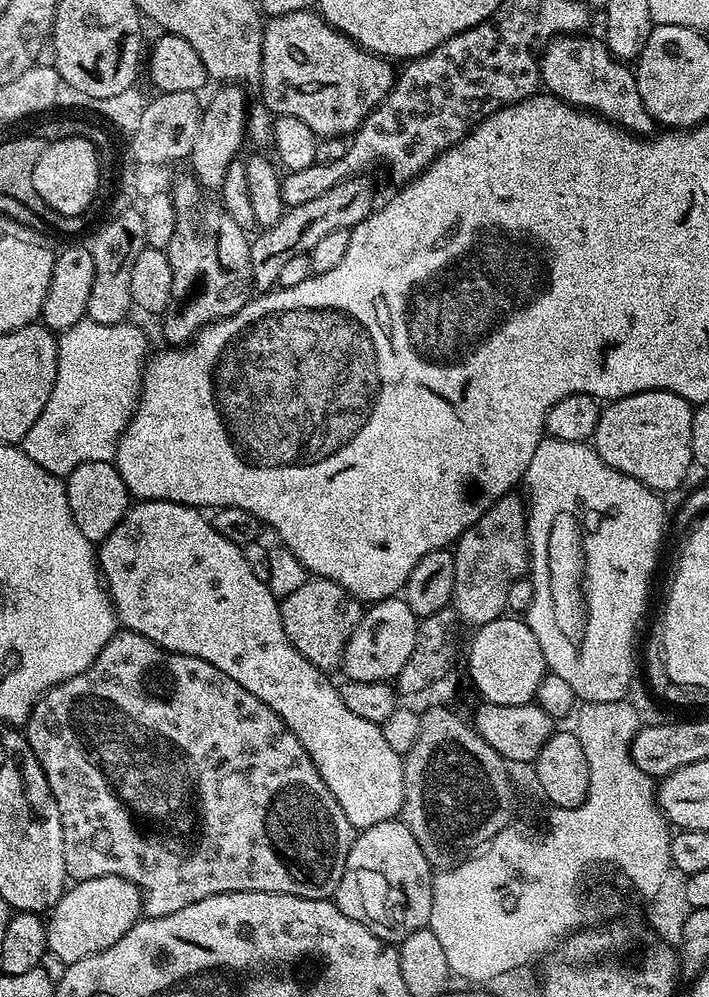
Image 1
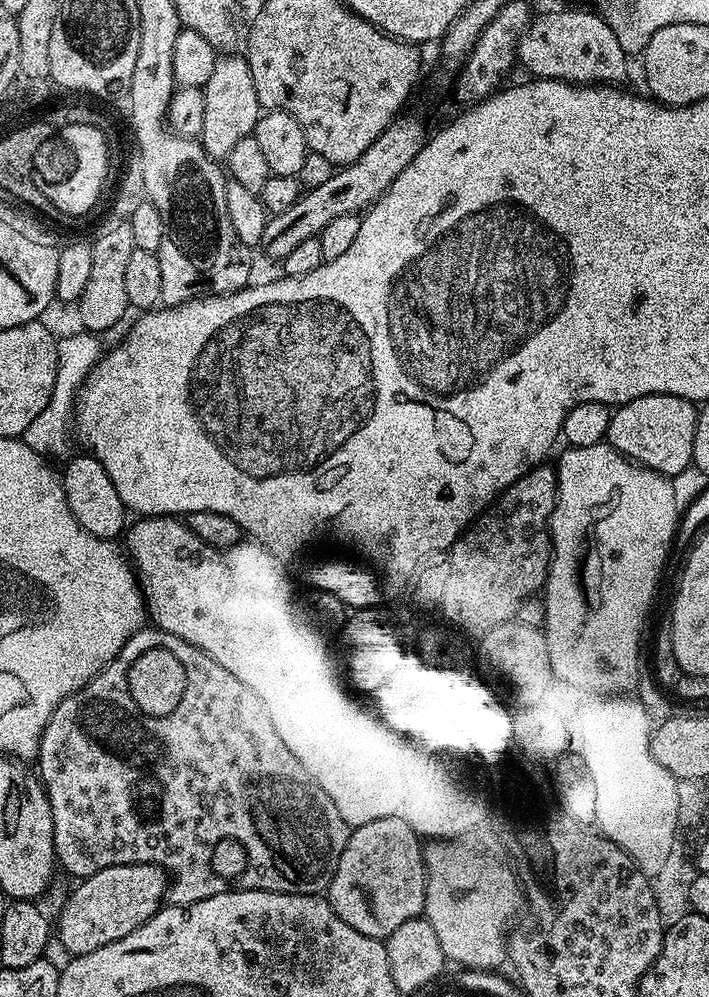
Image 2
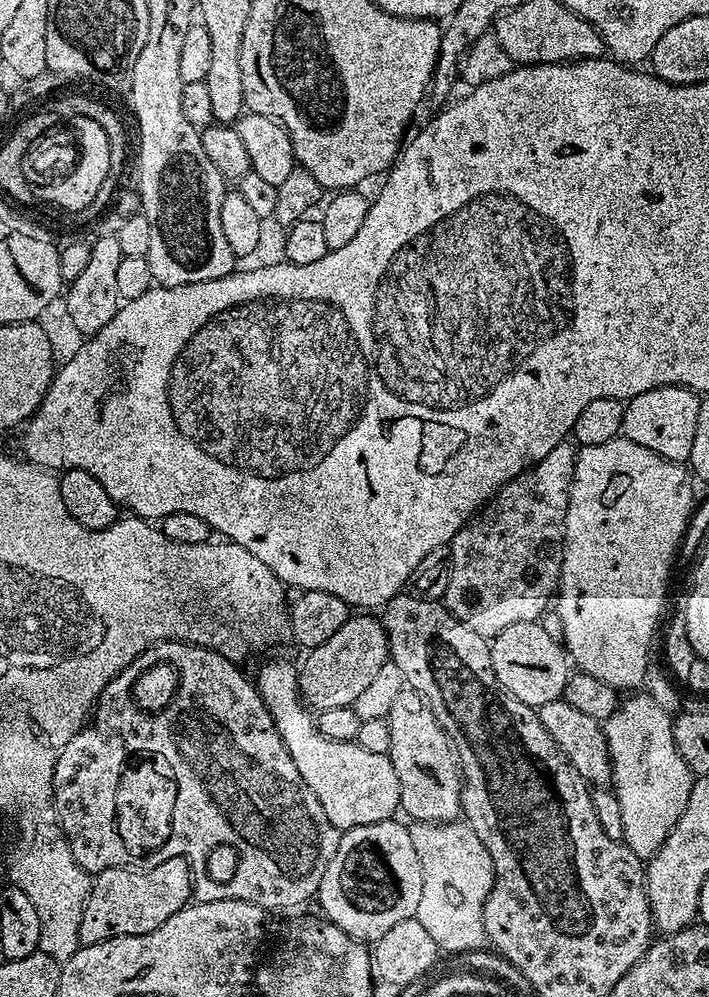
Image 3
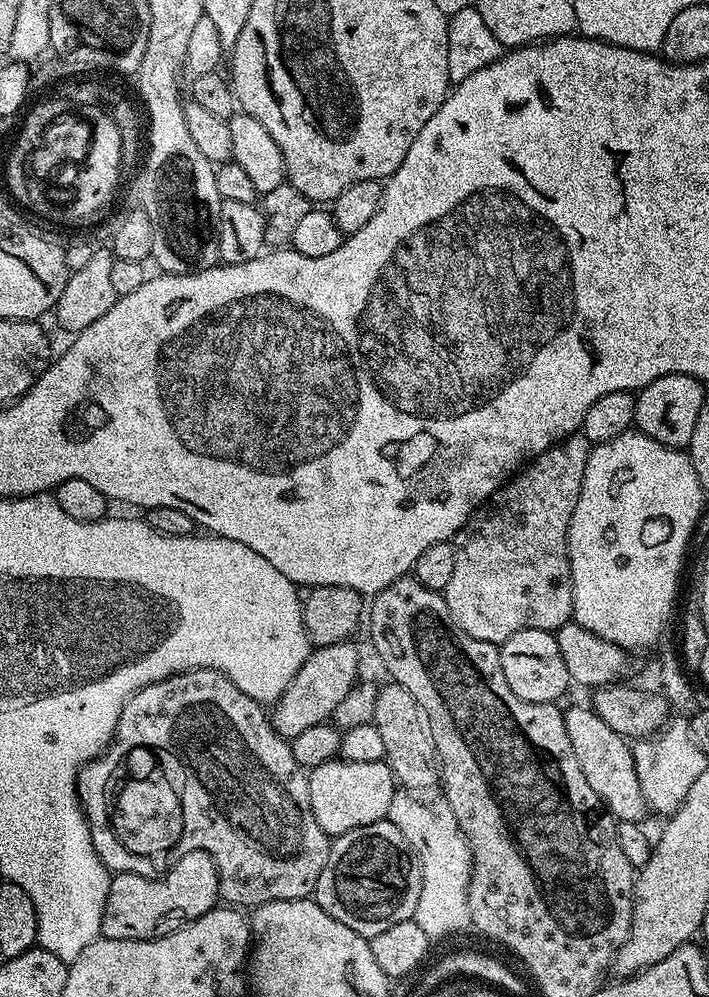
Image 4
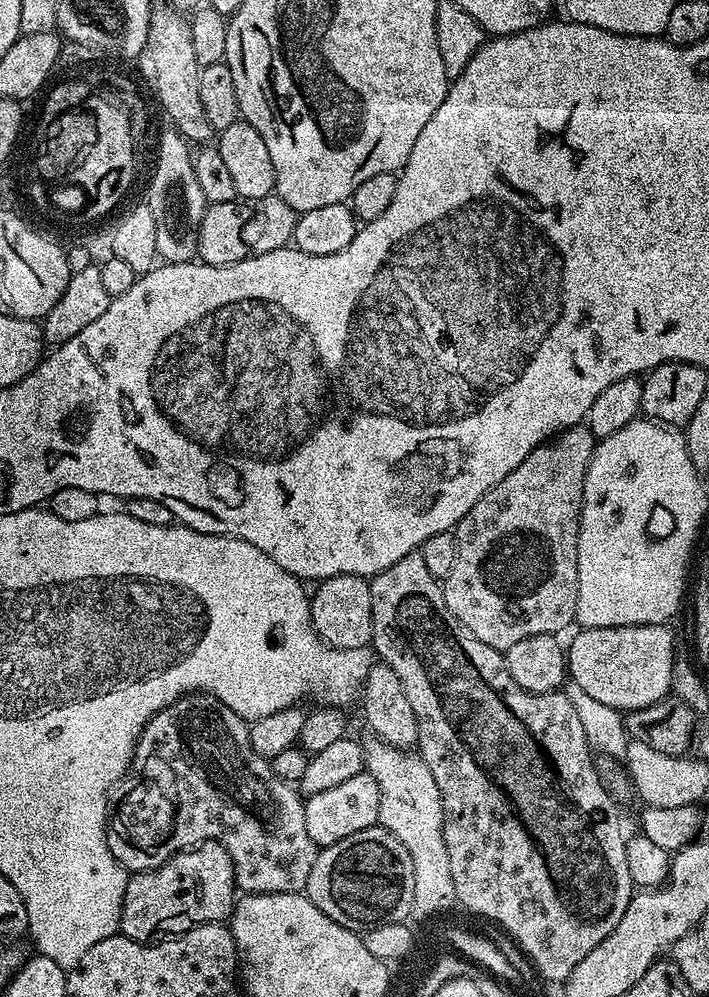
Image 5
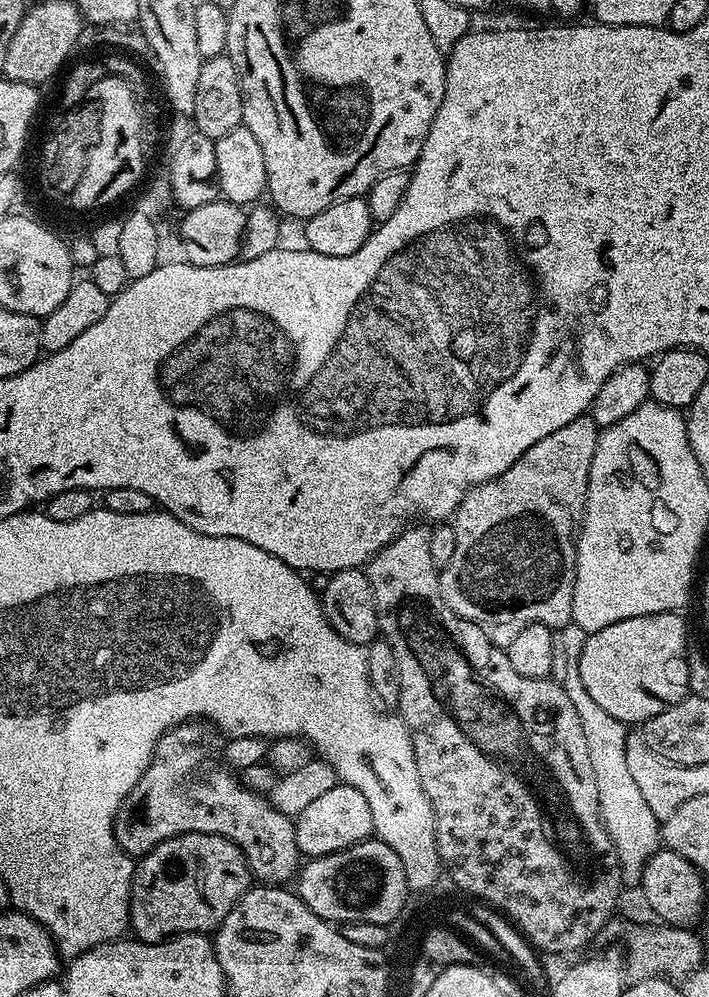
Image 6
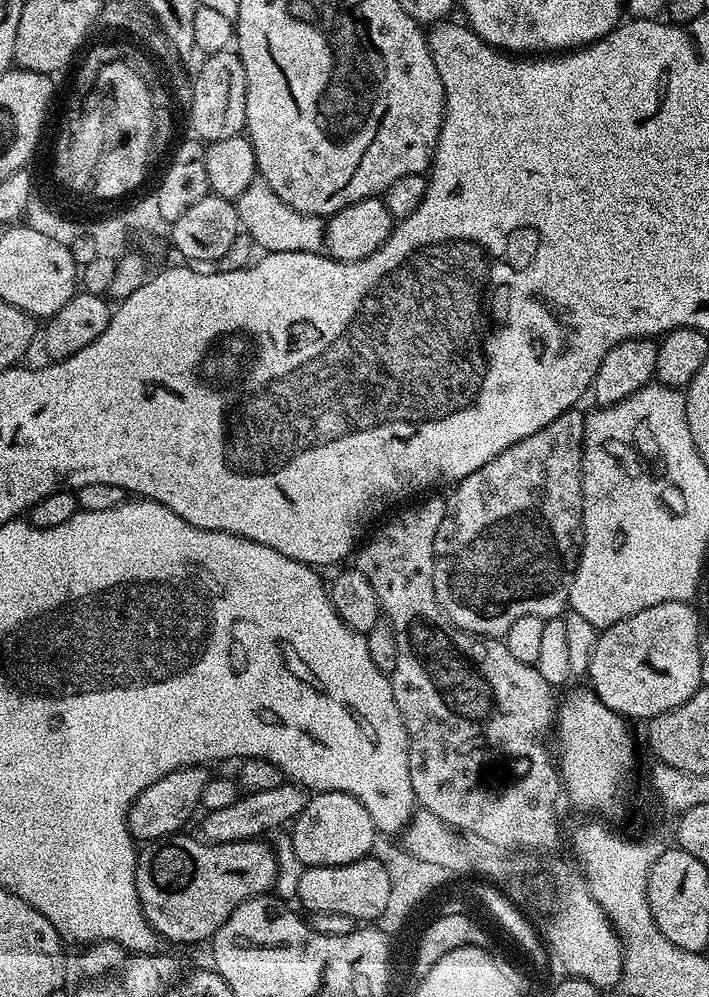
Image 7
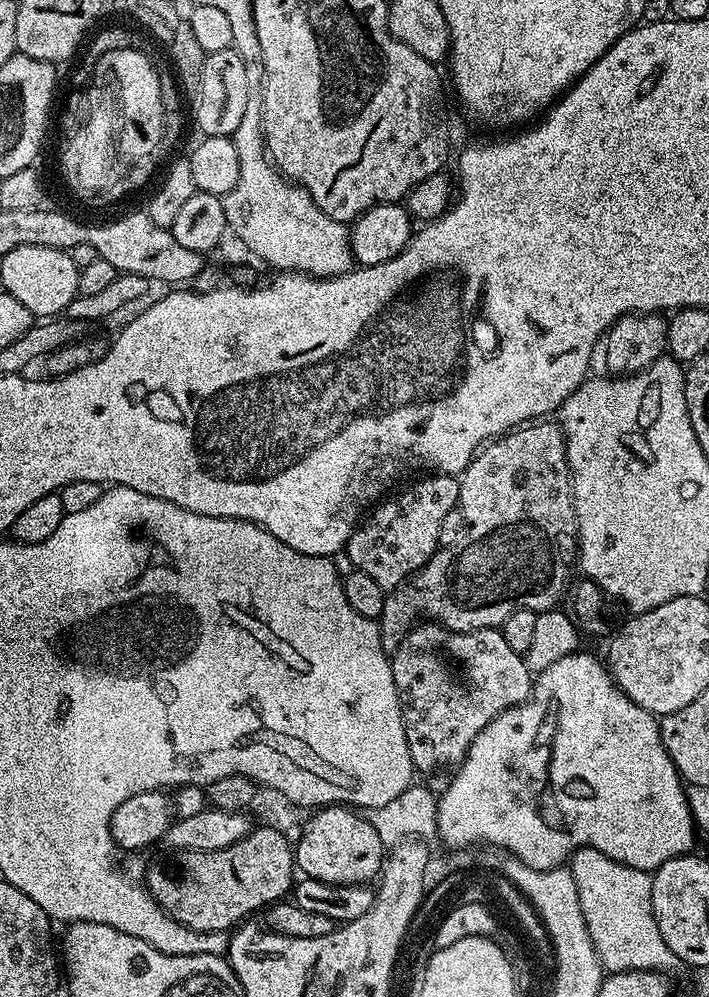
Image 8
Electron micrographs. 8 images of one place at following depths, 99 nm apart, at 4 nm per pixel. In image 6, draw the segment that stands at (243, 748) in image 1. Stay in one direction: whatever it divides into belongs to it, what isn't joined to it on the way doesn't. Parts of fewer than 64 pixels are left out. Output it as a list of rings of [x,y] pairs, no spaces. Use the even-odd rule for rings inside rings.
[[[185,722],[162,734],[150,766],[116,811],[112,833],[120,849],[139,858],[155,844],[175,836],[205,832],[237,844],[257,881],[268,886],[287,885],[287,880],[291,876],[293,879],[302,867],[293,817],[279,812],[267,795],[247,789],[227,767],[208,772],[208,748],[200,741],[204,732],[198,725]]]

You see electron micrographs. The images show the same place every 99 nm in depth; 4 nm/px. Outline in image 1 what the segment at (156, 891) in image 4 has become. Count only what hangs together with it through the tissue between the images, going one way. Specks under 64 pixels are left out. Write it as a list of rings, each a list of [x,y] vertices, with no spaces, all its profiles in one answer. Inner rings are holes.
[[[117,876],[75,881],[47,913],[48,951],[66,965],[82,962],[82,958],[90,958],[90,954],[114,946],[141,916],[142,897],[134,881]]]

